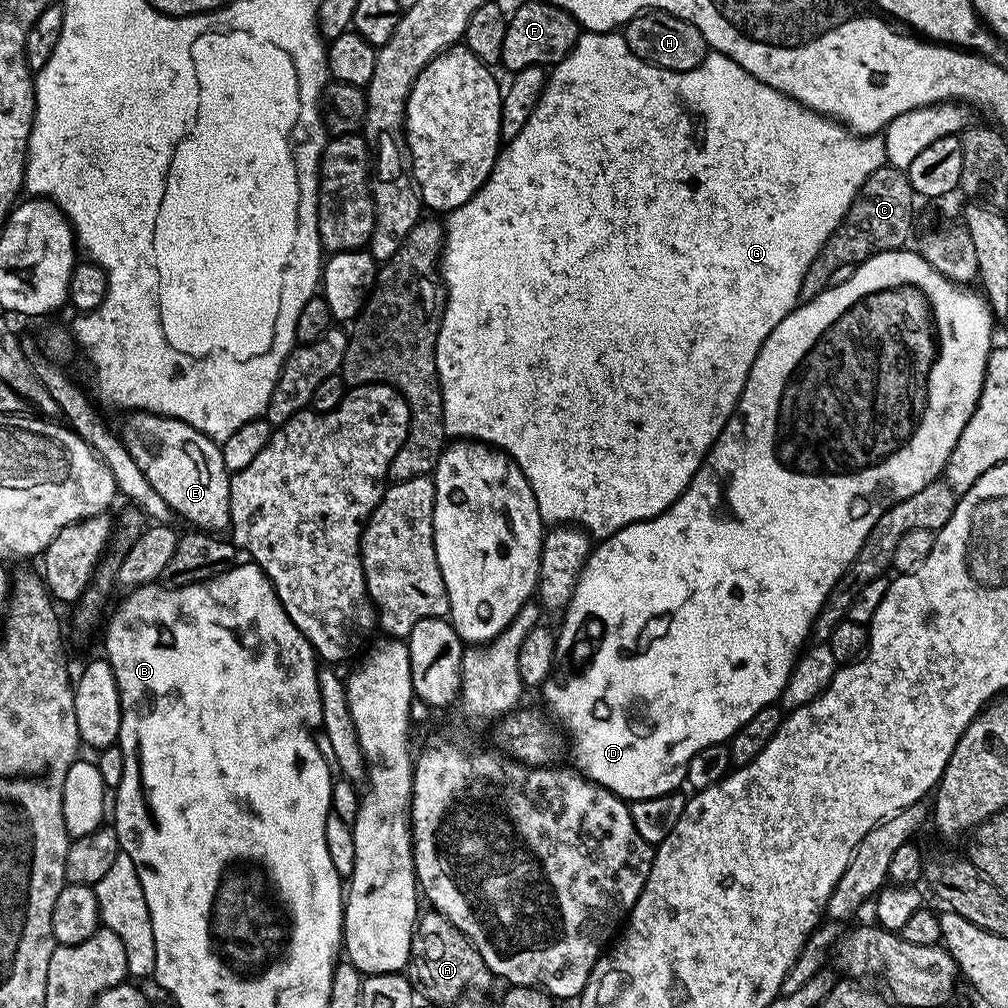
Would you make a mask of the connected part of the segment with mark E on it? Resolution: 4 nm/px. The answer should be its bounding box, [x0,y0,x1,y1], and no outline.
[118,411,231,534]

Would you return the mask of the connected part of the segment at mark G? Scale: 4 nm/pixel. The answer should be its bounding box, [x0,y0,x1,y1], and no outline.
[436,31,886,538]

